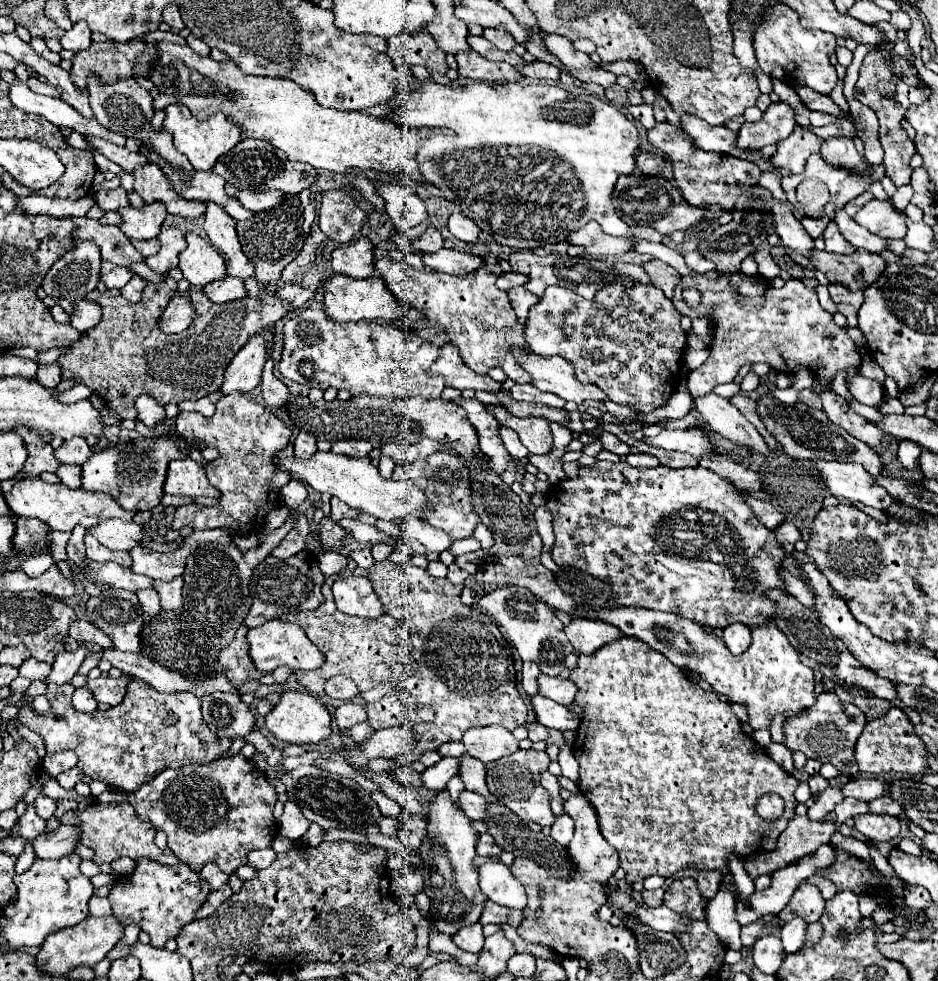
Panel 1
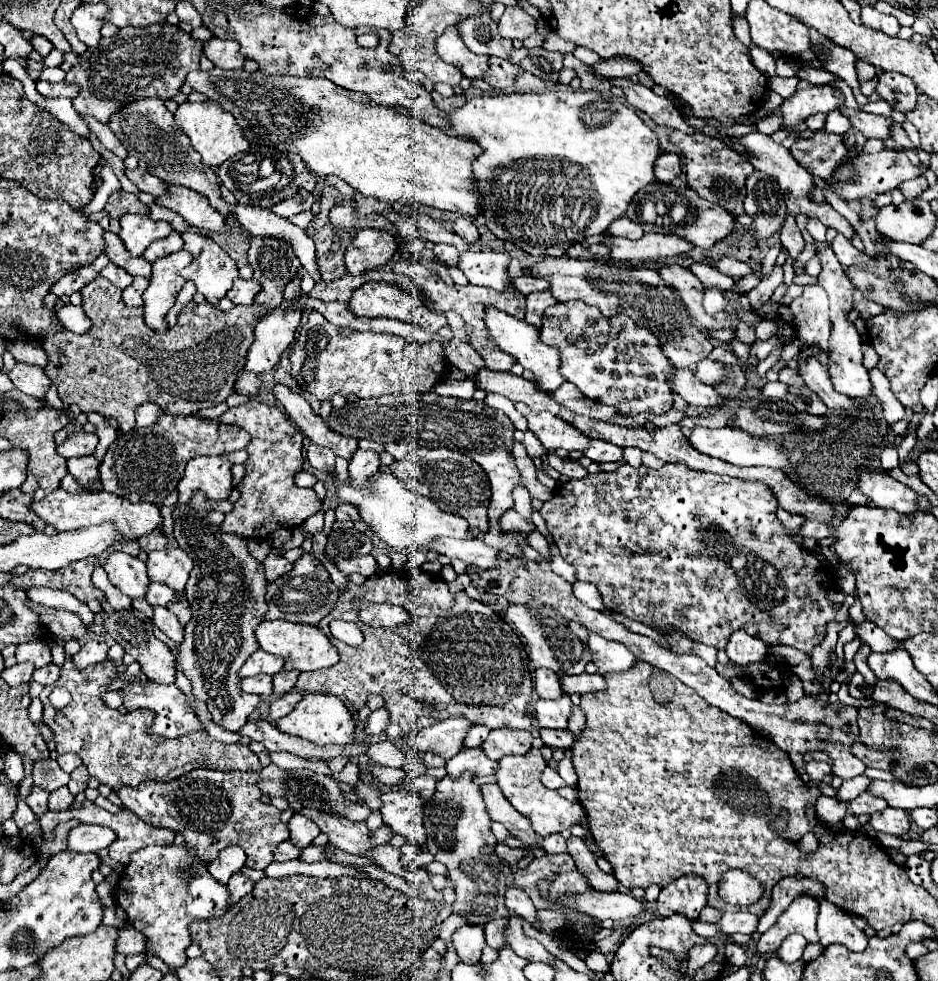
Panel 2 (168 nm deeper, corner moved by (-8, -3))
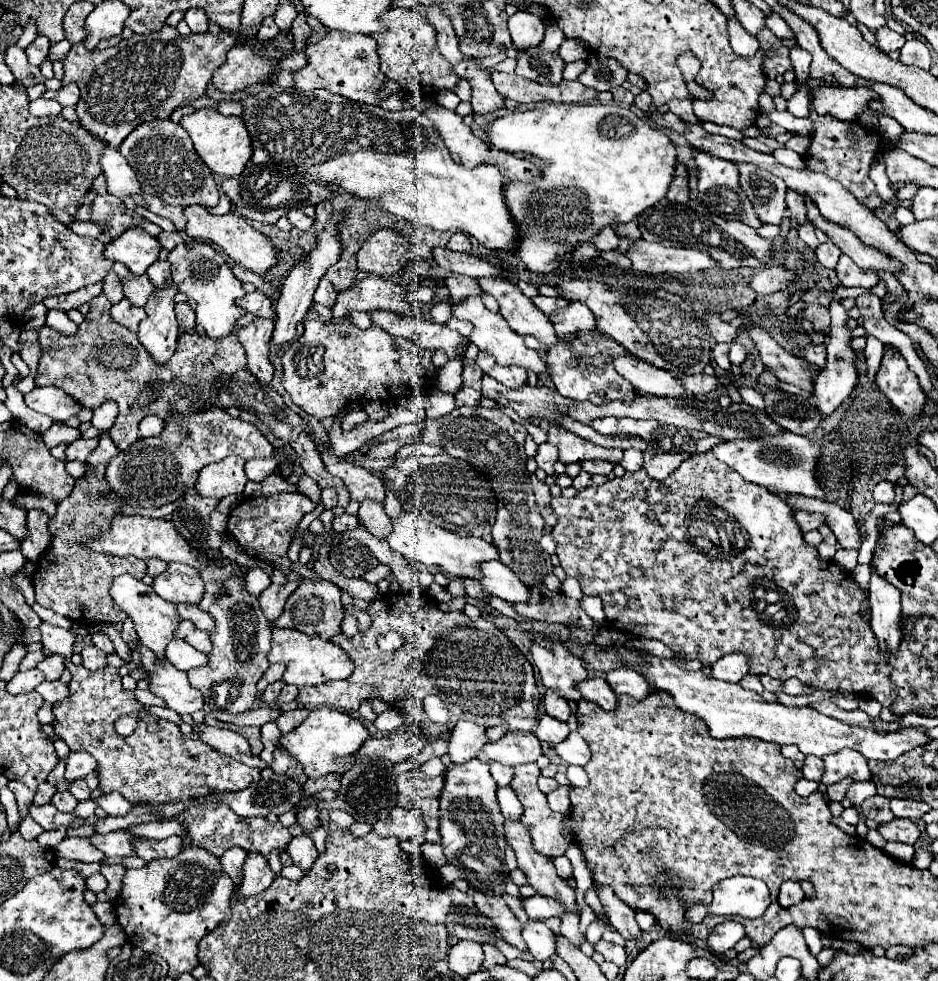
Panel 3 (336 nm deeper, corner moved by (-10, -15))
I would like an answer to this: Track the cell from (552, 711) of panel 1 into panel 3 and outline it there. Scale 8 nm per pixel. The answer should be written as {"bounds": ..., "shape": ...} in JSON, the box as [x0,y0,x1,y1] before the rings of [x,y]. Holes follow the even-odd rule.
{"bounds":[536,715,570,743],"shape":[[[542,715],[540,723],[538,723],[538,729],[536,729],[536,737],[540,741],[546,741],[546,743],[560,743],[568,737],[570,729],[568,729],[568,723],[560,721],[560,719],[554,719],[550,715]]]}

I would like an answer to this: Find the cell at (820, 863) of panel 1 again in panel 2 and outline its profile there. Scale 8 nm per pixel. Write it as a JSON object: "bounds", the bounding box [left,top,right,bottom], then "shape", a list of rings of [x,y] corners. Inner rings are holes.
{"bounds":[718,911,758,935],"shape":[[[726,911],[722,913],[722,919],[718,921],[718,927],[724,935],[734,935],[734,933],[754,933],[756,931],[756,923],[758,923],[758,917],[752,915],[752,913],[744,913],[744,911]]]}

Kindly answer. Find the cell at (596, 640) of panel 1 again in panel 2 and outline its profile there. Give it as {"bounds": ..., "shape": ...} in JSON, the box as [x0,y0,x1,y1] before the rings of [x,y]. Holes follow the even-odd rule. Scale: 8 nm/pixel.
{"bounds":[588,633,636,675],"shape":[[[590,633],[588,645],[592,651],[592,661],[598,667],[598,673],[602,675],[628,671],[636,663],[636,657],[632,655],[632,651],[622,643],[610,643],[608,639],[602,639],[600,635]]]}

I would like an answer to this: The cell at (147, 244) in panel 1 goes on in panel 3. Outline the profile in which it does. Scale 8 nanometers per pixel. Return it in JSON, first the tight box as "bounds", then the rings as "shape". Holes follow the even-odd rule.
{"bounds":[146,259,172,287],"shape":[[[158,259],[156,263],[152,263],[152,265],[148,267],[146,275],[150,277],[150,281],[152,281],[156,287],[162,287],[162,285],[168,283],[168,279],[172,277],[172,275],[170,275],[170,263]]]}

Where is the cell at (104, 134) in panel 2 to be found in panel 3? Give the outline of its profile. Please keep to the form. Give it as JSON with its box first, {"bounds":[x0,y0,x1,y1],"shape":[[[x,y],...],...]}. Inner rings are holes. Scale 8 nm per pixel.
{"bounds":[100,147,140,199],"shape":[[[106,147],[100,157],[100,165],[102,165],[104,175],[108,179],[108,193],[112,193],[120,199],[140,193],[136,173],[132,171],[128,161],[116,149]]]}

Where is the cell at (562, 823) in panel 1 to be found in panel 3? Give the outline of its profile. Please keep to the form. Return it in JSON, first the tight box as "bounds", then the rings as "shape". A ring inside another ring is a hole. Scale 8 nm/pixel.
{"bounds":[594,885,640,939],"shape":[[[594,885],[594,891],[604,907],[604,913],[612,927],[618,929],[618,933],[624,939],[640,939],[640,927],[634,919],[632,907],[628,907],[622,899],[616,899],[616,893],[606,885]]]}

